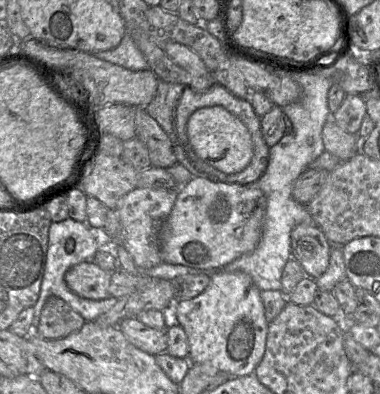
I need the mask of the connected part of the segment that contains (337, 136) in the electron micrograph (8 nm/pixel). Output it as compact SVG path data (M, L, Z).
M332 114L331 119L323 126L322 140L325 150L341 160L349 160L360 152L361 138L357 134L350 134L341 129L332 120Z

